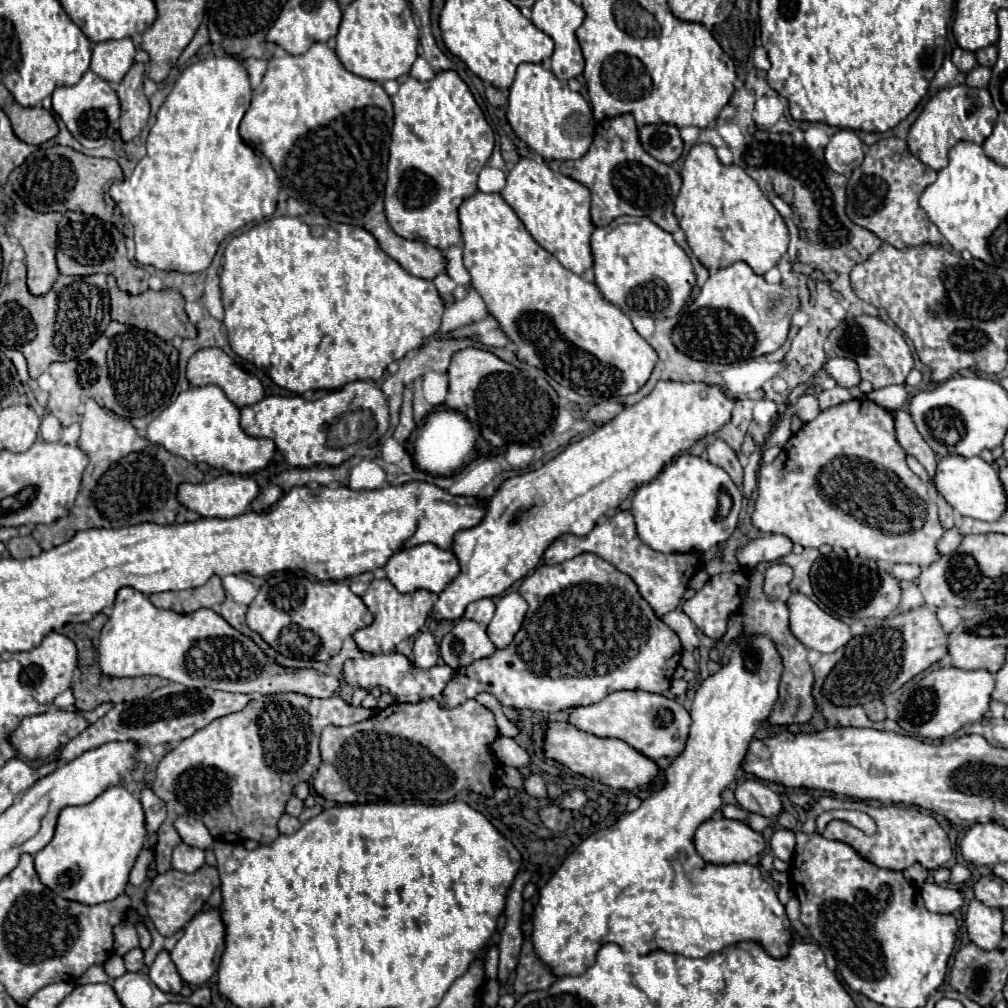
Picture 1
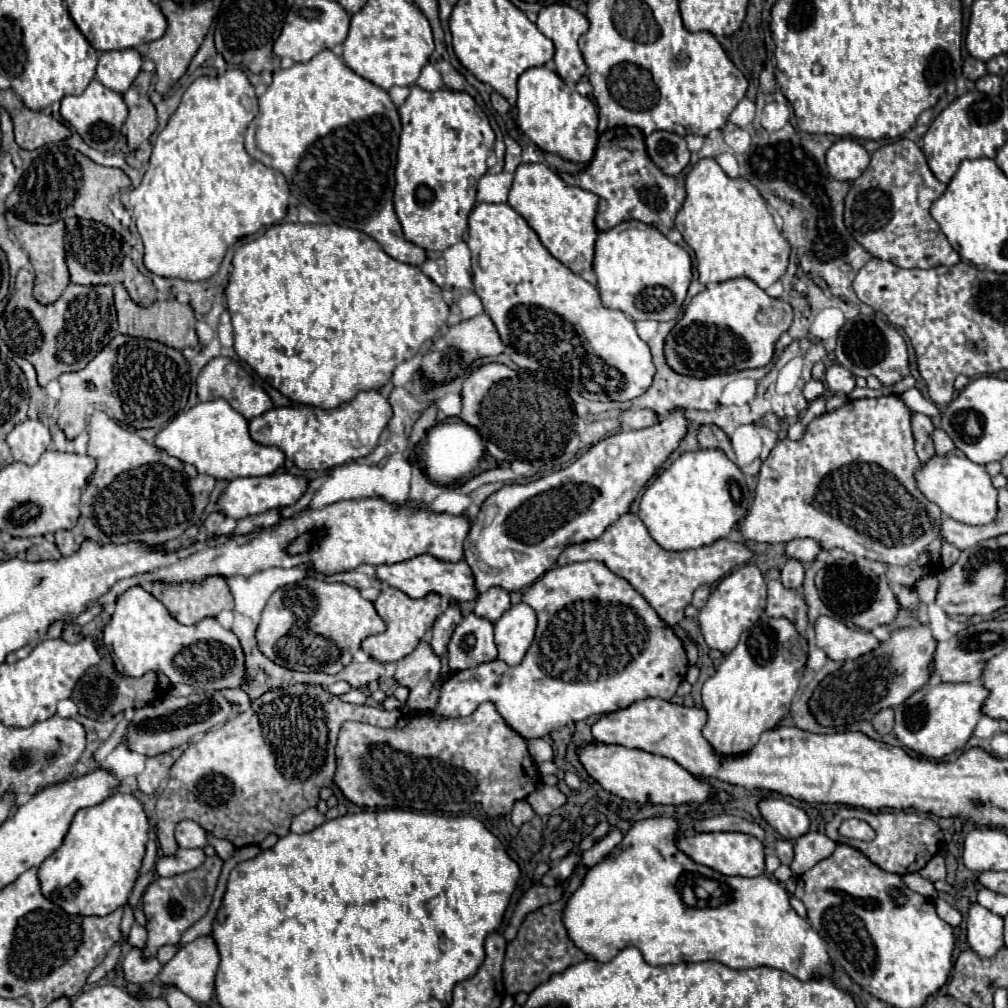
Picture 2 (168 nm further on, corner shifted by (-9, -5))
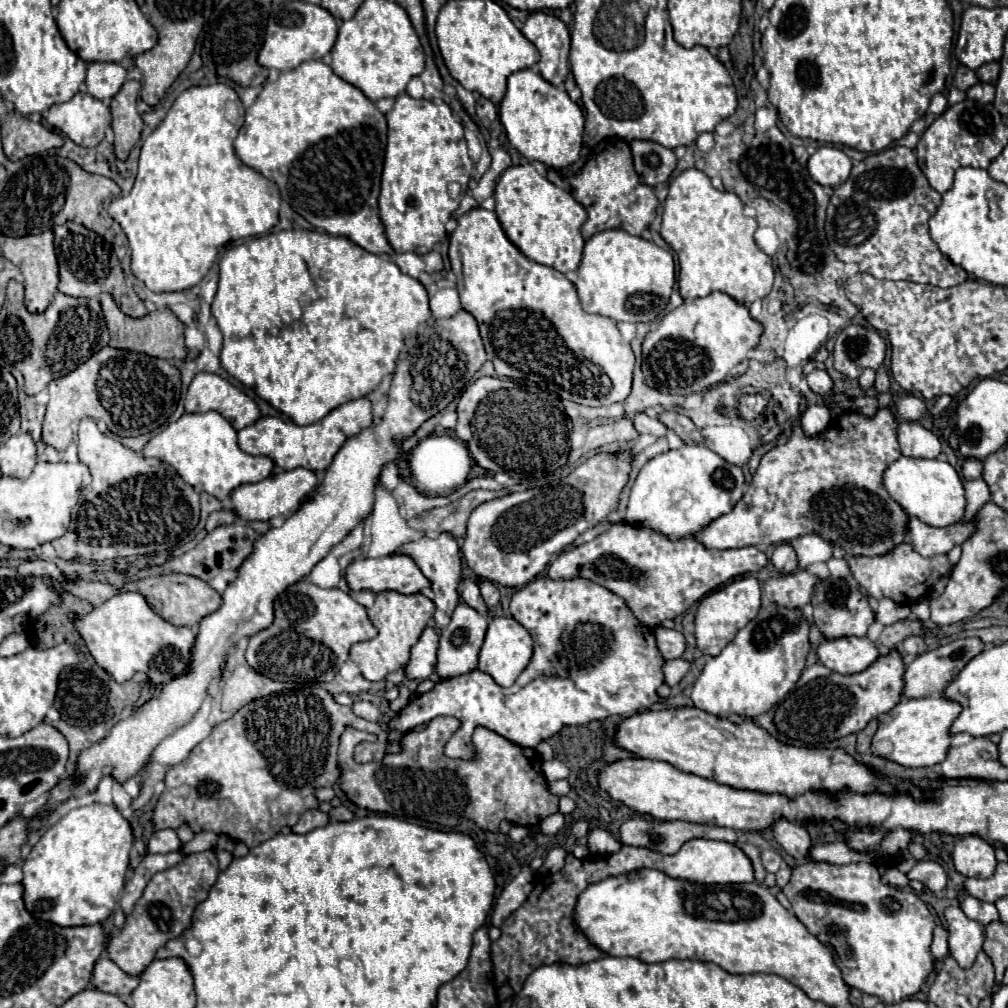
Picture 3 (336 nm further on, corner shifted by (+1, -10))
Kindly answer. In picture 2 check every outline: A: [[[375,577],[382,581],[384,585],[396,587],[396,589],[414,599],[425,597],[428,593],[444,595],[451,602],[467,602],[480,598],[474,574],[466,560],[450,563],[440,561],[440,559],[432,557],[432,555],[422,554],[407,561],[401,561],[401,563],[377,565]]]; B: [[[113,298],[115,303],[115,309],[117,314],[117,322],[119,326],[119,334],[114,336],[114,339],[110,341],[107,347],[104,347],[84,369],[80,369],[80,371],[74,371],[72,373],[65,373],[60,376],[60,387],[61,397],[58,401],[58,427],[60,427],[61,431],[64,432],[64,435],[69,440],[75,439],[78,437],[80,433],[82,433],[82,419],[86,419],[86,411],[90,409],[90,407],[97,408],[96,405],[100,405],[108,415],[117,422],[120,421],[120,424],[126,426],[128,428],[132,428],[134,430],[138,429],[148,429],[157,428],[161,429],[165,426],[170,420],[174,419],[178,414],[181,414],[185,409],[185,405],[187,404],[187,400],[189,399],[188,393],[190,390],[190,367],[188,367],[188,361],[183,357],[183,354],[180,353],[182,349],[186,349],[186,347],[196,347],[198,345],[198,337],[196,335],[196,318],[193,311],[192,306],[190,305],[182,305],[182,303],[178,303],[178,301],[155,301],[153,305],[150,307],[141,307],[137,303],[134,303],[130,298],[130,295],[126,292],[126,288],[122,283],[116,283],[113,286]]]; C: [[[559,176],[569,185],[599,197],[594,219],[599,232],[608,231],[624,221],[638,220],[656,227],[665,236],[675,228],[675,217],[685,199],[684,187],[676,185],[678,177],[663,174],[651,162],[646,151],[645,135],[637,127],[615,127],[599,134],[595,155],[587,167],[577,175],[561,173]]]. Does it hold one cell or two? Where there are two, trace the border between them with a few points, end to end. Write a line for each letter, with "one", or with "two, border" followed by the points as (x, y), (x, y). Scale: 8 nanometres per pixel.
A: one
B: two, border (119, 334), (123, 333), (130, 336), (157, 340), (179, 351)
C: one

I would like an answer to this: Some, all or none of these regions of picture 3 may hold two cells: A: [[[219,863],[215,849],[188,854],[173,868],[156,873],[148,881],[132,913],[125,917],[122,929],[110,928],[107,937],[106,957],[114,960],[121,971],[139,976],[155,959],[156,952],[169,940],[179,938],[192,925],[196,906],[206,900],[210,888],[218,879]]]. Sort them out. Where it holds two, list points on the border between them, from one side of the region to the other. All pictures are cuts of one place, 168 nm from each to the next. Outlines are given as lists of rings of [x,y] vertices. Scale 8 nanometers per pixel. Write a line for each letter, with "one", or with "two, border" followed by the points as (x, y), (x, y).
A: one

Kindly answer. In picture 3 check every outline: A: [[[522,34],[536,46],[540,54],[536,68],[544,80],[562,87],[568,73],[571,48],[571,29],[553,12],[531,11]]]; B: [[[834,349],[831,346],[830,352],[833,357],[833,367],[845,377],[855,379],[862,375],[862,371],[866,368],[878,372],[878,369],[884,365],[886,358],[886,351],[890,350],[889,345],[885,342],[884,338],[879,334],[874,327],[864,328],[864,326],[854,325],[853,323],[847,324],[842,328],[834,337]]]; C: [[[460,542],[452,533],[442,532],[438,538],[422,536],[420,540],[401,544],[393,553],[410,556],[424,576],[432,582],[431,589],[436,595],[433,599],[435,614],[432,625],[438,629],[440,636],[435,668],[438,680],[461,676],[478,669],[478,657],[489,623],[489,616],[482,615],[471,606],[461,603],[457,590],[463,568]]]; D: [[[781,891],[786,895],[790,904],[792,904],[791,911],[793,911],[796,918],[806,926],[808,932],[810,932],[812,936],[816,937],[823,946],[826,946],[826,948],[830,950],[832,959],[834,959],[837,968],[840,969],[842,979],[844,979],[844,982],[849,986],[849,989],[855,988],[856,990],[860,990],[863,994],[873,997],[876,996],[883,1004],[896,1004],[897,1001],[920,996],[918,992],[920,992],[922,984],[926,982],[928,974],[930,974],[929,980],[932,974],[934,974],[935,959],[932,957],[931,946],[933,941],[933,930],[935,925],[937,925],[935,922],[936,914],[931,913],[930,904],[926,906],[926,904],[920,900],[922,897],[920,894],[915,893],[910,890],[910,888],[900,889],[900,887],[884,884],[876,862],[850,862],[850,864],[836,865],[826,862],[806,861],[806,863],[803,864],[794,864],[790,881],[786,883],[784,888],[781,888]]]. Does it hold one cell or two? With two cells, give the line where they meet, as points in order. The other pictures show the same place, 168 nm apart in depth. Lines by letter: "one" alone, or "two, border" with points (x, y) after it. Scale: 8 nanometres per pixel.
A: one
B: one
C: two, border (460, 603), (453, 609), (448, 623), (439, 631)
D: one

